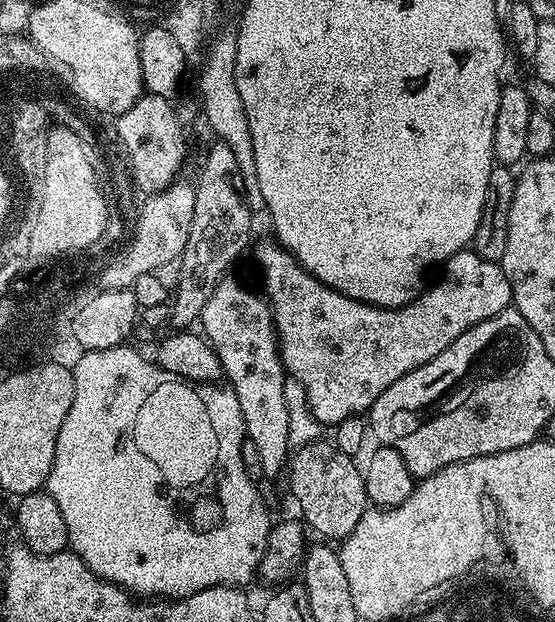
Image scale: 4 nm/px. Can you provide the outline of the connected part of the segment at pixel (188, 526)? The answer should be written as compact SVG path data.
M128 347L84 352L72 368L74 402L70 406L70 414L66 414L66 422L62 422L62 430L58 430L54 466L46 485L46 491L52 495L54 502L58 502L58 510L62 510L71 551L80 556L82 562L86 562L93 574L140 598L181 600L184 596L198 594L198 590L206 590L219 584L244 586L252 575L257 575L260 560L264 557L270 519L268 520L268 508L256 489L259 487L248 477L242 466L242 442L246 439L242 406L238 406L238 398L232 393L231 387L219 388L221 385L216 382L195 384L184 380L178 374L162 370L151 359L143 360L134 349Z

